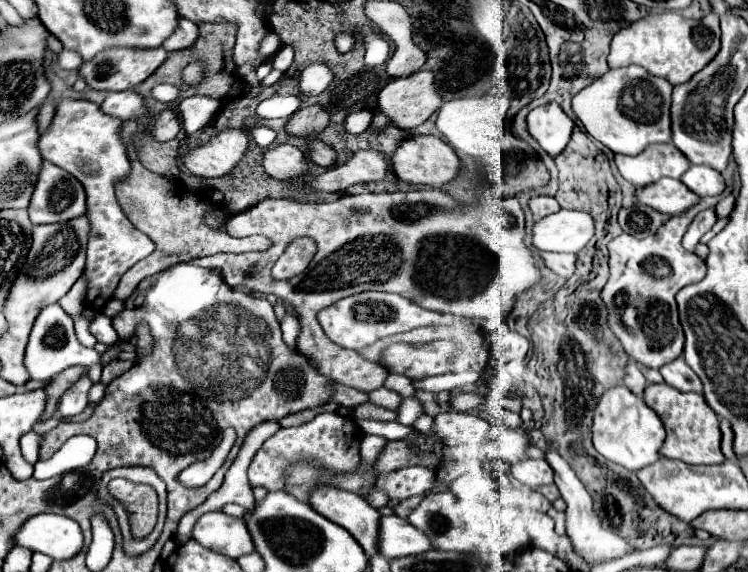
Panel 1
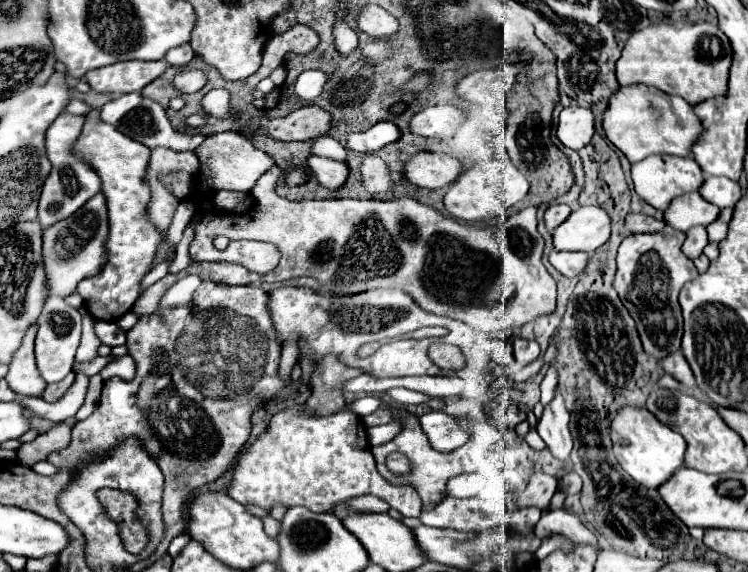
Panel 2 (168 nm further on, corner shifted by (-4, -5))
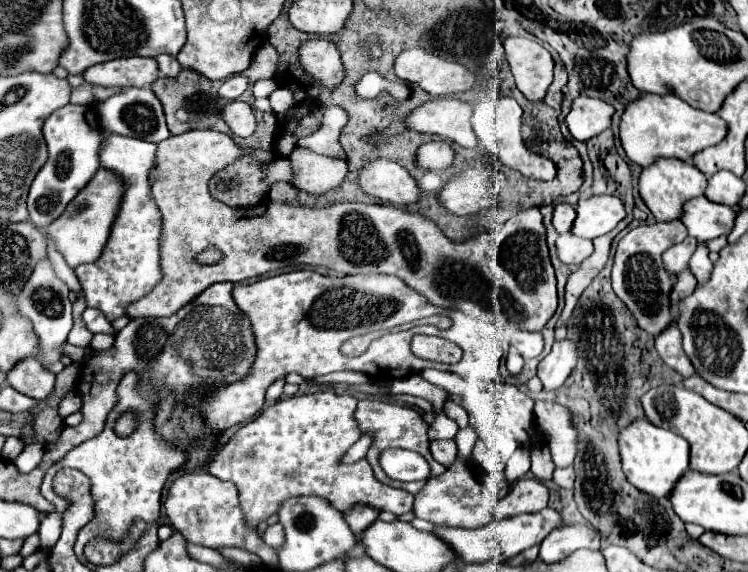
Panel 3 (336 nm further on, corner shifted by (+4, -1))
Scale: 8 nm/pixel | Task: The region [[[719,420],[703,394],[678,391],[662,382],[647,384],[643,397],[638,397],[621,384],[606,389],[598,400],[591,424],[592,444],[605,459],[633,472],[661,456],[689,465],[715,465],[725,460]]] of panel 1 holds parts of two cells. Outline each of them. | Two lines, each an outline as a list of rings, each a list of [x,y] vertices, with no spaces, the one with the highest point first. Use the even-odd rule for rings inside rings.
[[[662,382],[647,384],[643,398],[646,405],[662,420],[665,428],[666,437],[661,447],[661,456],[680,460],[689,465],[715,465],[724,462],[719,429],[720,418],[710,408],[703,394],[678,391]]]
[[[621,384],[606,389],[598,400],[591,424],[591,437],[598,454],[611,463],[636,472],[661,458],[666,432],[662,420],[646,405],[644,398],[634,395]]]

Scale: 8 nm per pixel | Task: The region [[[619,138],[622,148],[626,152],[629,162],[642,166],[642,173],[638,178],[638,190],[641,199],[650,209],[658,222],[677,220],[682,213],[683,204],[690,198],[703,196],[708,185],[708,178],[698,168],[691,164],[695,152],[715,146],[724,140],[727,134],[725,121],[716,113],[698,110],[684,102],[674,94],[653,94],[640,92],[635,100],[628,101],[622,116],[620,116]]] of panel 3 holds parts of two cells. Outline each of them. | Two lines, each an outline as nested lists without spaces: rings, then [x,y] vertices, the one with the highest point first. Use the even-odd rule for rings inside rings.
[[[640,92],[635,100],[628,101],[622,116],[620,116],[619,138],[622,142],[622,148],[626,152],[629,162],[639,164],[642,167],[649,166],[654,159],[660,157],[680,159],[682,161],[691,161],[695,152],[715,146],[724,140],[727,134],[727,125],[725,121],[716,115],[716,113],[698,110],[684,102],[682,98],[674,94],[653,94],[652,92]]]
[[[666,157],[654,159],[652,164],[642,167],[641,172],[638,178],[639,195],[658,222],[679,219],[683,204],[690,198],[703,196],[709,180],[691,161]]]

